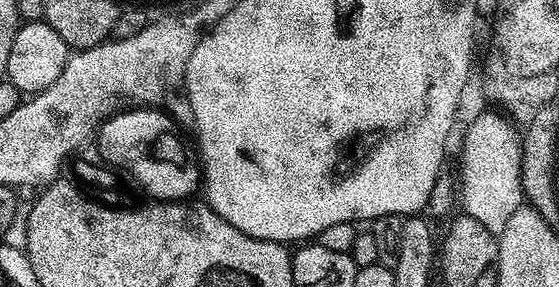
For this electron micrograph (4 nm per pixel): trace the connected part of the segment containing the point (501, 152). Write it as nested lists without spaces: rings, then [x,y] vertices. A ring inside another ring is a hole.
[[[497,112],[479,113],[461,140],[461,204],[465,207],[462,208],[464,215],[475,218],[475,222],[483,222],[483,226],[494,234],[501,232],[507,218],[523,202],[522,137],[519,132],[517,134],[514,121]]]

